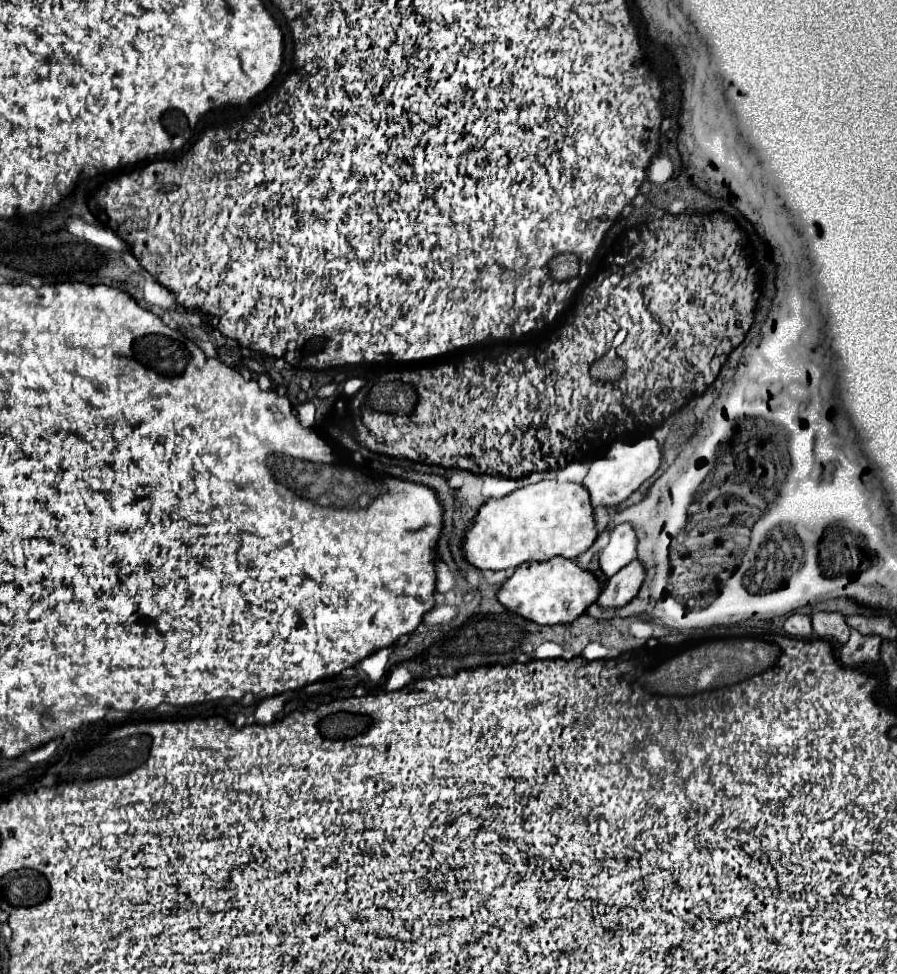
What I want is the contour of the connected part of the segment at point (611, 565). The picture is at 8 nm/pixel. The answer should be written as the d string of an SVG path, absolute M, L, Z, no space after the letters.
M630 522L618 524L612 534L608 546L600 554L600 568L606 576L616 574L620 568L630 564L638 556L638 536Z

